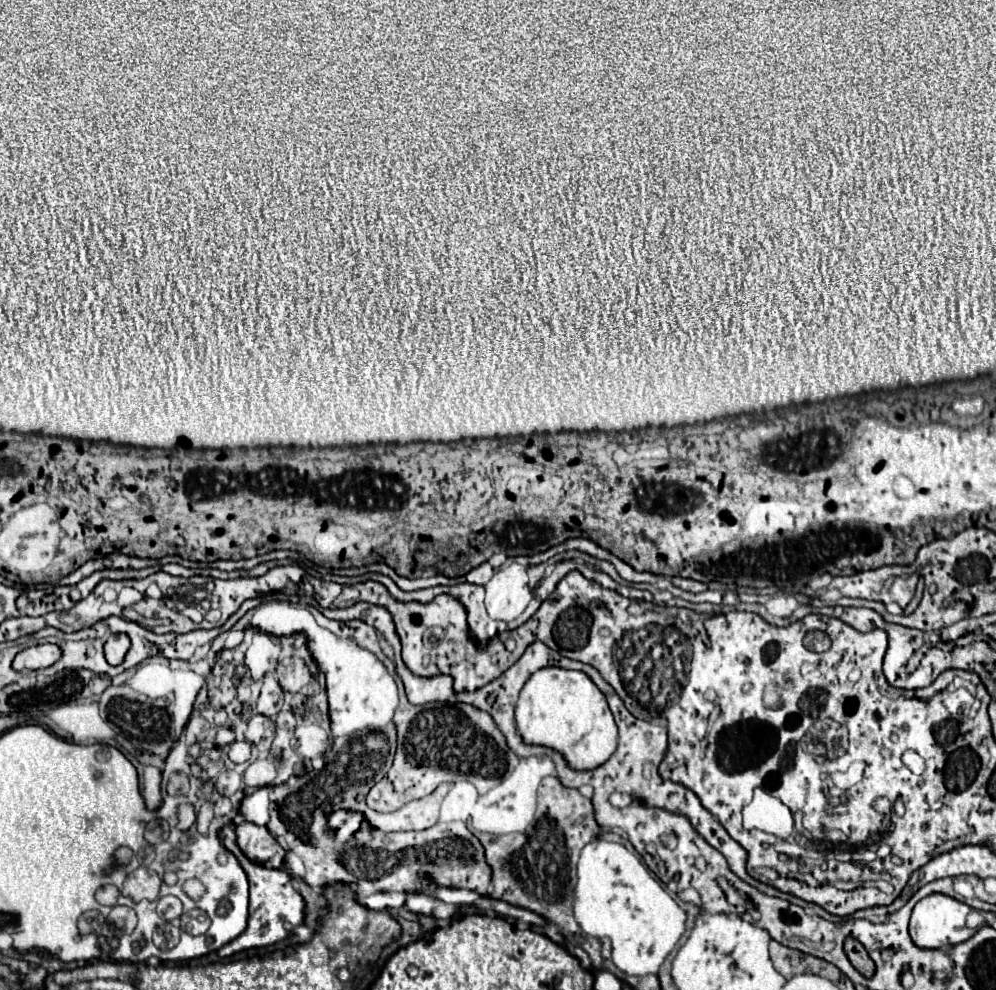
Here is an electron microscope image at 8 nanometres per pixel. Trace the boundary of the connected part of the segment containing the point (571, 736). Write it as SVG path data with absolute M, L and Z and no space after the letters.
M556 666L534 672L524 684L516 704L516 728L526 744L556 750L574 770L596 770L616 752L618 742L616 722L596 684L584 672Z

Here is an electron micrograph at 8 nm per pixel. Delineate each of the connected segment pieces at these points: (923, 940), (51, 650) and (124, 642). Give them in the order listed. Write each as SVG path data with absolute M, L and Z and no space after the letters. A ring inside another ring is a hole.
M932 894L932 896L922 898L912 910L912 920L910 920L912 942L924 950L940 950L942 946L950 946L950 944L956 946L960 942L970 940L976 934L976 930L966 926L966 916L970 912L972 912L972 908L968 904L958 902L944 894Z
M38 644L38 646L18 652L12 662L12 668L16 672L42 670L42 668L52 666L58 658L60 658L60 648L56 644Z
M110 634L110 638L104 642L104 654L108 664L118 666L124 660L128 648L130 648L130 640L126 634Z

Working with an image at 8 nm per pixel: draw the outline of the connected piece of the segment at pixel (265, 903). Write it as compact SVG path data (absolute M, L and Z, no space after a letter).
M226 842L226 848L238 858L240 866L244 868L248 882L250 882L250 918L248 918L248 928L232 942L222 946L218 950L218 956L232 956L236 952L248 950L248 948L260 948L260 946L270 946L288 936L290 926L298 926L304 920L304 900L302 896L292 888L292 880L284 870L274 870L274 868L264 868L260 864L252 864L238 848L236 842Z

